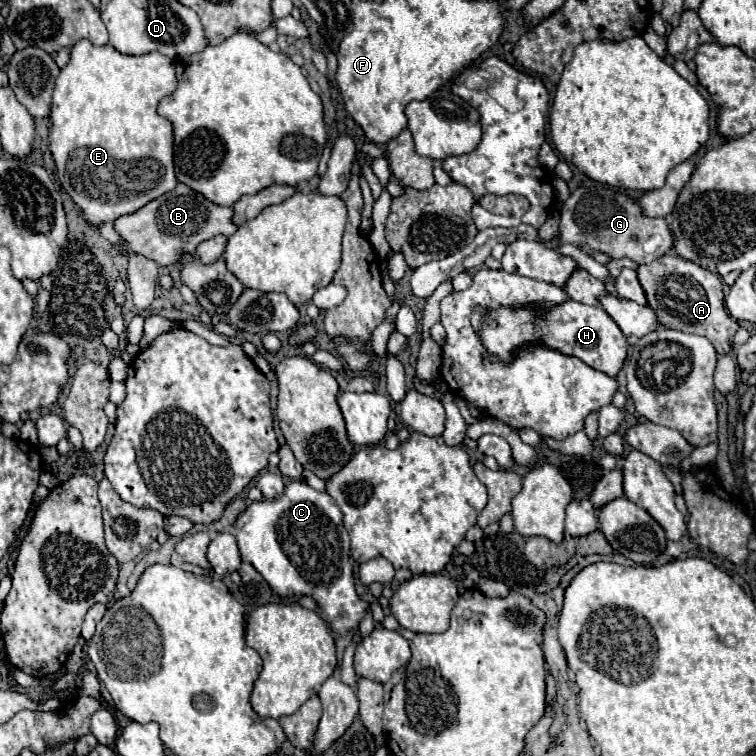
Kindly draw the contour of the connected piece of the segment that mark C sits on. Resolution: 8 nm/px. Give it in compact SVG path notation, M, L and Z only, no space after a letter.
M302 479L290 481L280 497L272 501L254 501L252 505L248 505L248 509L236 517L234 529L242 561L250 563L266 579L274 593L278 593L280 597L312 595L318 601L320 611L324 613L324 619L330 623L334 633L346 633L360 623L368 609L368 603L358 599L356 595L350 563L350 539L342 525L342 513L328 493L312 489Z

